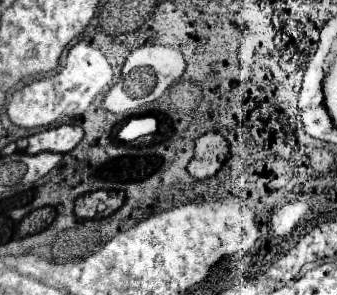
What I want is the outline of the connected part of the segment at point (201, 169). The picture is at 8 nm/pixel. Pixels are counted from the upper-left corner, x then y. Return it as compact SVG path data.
M208 132L196 140L194 156L186 170L192 178L204 180L214 176L220 170L220 166L226 162L226 158L228 158L226 140L216 132Z

